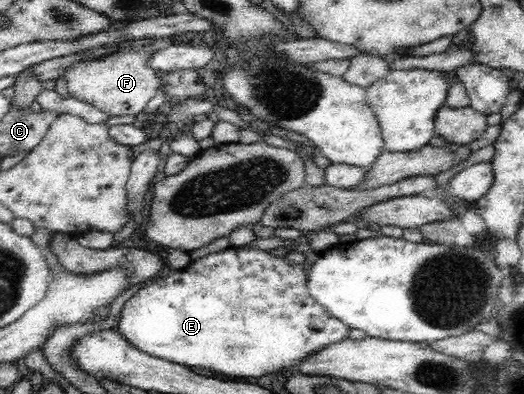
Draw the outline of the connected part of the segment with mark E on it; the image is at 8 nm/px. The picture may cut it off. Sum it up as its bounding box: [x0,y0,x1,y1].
[114,248,349,377]

